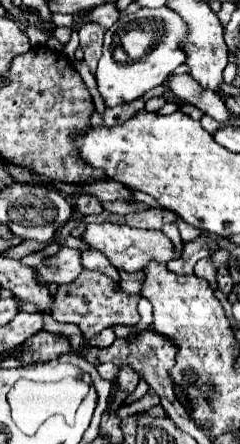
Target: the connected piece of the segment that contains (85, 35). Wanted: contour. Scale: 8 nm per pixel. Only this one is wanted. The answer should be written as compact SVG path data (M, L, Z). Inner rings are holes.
M97 23L83 25L79 29L79 39L81 39L81 49L85 51L85 63L91 67L91 71L97 69L97 61L101 57L101 47L103 47L103 33L105 29Z

